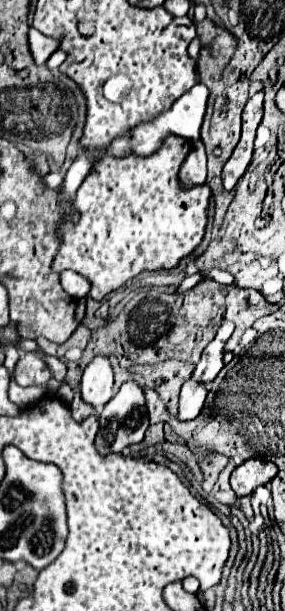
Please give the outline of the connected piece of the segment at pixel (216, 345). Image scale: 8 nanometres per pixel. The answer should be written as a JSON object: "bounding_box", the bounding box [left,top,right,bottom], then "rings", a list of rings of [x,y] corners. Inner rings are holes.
{"bounding_box":[192,320,234,382],"rings":[[[224,320],[220,324],[214,340],[204,348],[202,358],[200,358],[200,362],[198,362],[198,366],[196,366],[194,374],[192,374],[194,380],[212,382],[216,378],[216,374],[224,368],[224,360],[222,360],[222,356],[224,356],[224,344],[232,336],[232,332],[234,332],[234,322]]]}

